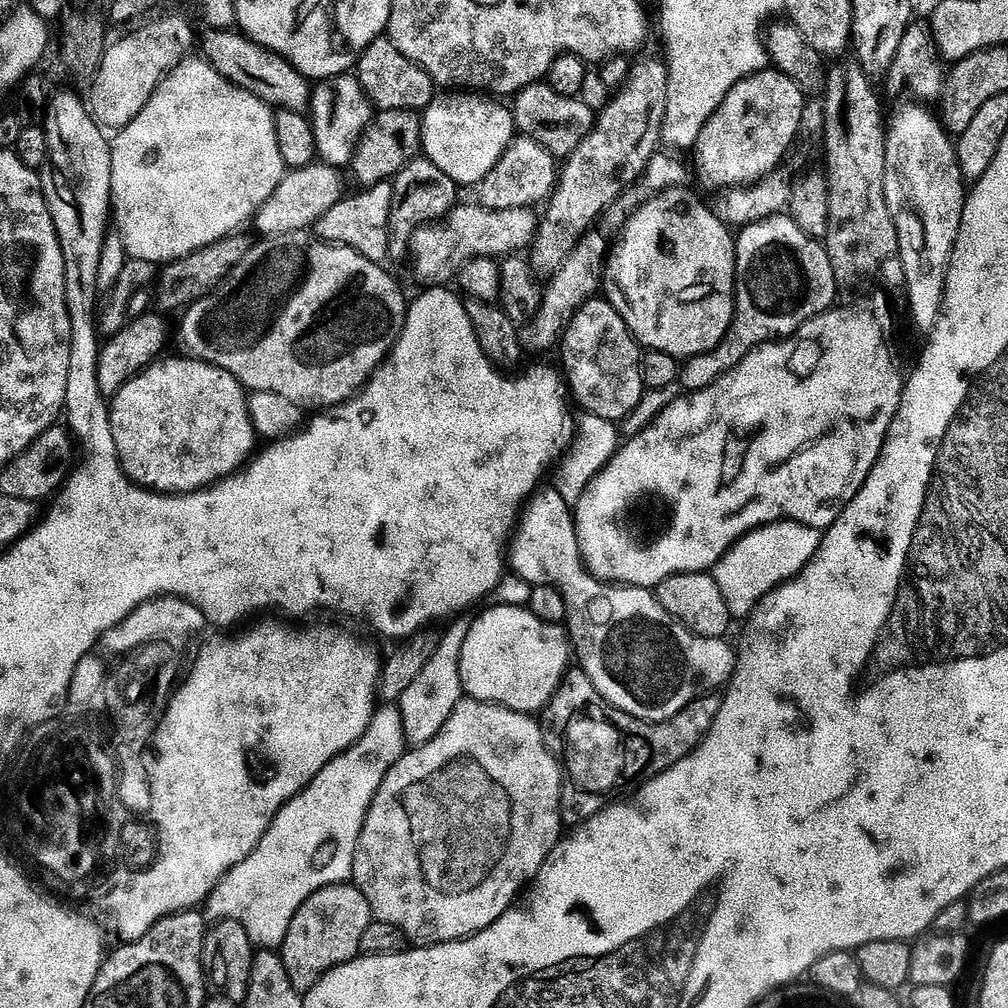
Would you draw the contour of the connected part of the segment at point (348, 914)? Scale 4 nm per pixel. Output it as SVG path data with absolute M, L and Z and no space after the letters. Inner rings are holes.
M351 882L331 884L310 894L310 898L306 898L306 902L298 910L298 914L294 914L294 918L290 922L290 930L286 930L286 938L279 949L280 957L284 959L286 966L286 974L290 974L290 982L294 986L294 990L298 990L302 994L308 993L311 988L318 986L318 982L327 972L361 955L362 934L366 934L373 919L366 894L362 894L362 890L358 890Z

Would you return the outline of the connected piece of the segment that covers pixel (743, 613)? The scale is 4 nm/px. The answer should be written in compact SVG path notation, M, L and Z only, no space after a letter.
M786 519L775 524L765 524L763 528L756 528L741 536L714 569L718 590L722 590L728 613L734 618L751 616L752 611L775 588L781 588L803 572L804 567L815 558L821 539L821 529Z

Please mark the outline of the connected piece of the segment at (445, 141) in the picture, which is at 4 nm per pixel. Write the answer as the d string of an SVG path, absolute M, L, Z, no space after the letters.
M452 90L433 98L430 106L422 113L422 152L427 159L434 162L434 166L438 166L438 170L442 170L451 180L456 181L457 185L476 186L494 170L495 164L502 159L517 132L516 120L507 103L488 94L469 94L464 90Z

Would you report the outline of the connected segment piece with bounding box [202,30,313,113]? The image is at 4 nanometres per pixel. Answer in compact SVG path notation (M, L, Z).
M239 31L206 33L202 56L214 70L218 70L218 74L225 76L231 84L237 84L239 88L254 94L264 104L295 112L309 111L313 85L308 77L303 76L293 64Z

